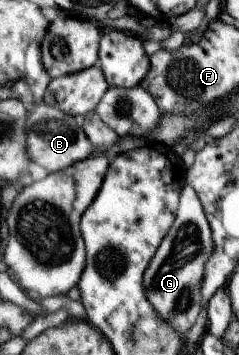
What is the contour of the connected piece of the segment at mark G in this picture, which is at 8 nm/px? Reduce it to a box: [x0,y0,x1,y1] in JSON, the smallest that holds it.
[142,183,212,338]

